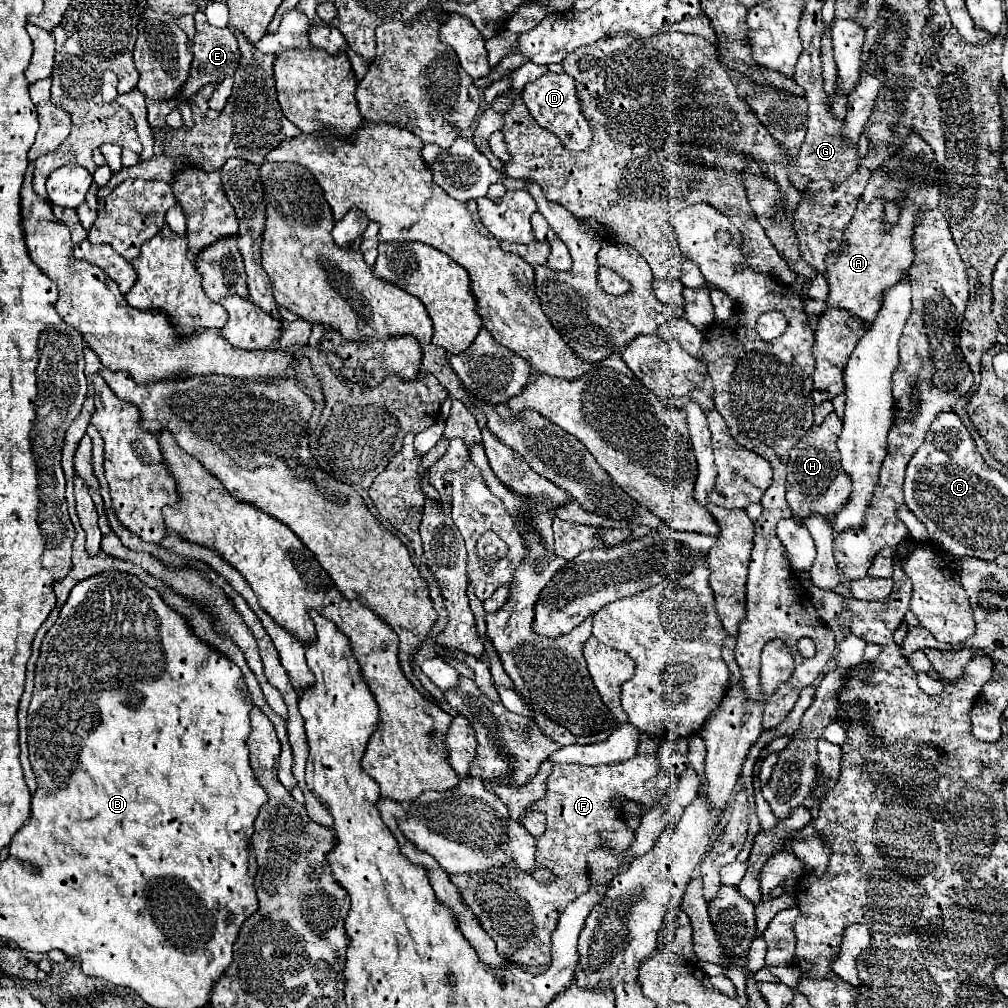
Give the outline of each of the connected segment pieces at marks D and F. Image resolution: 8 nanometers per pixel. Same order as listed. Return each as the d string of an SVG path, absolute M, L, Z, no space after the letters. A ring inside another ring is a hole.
M544 74L536 82L528 83L522 94L532 118L546 130L554 132L568 150L586 150L592 142L590 126L582 114L582 104L576 94L574 78L568 74Z
M638 754L634 760L628 762L614 762L614 764L600 764L600 766L582 766L582 764L554 764L554 770L548 778L548 792L546 798L534 802L528 810L542 810L546 814L546 834L540 836L538 850L536 850L536 868L550 868L558 880L550 884L536 882L530 874L522 874L516 870L482 870L482 874L452 874L450 878L462 890L464 902L470 906L470 910L480 918L482 928L492 934L494 942L498 944L498 954L502 958L510 960L518 966L544 966L552 960L552 932L558 924L558 916L562 910L578 898L580 894L587 892L590 887L590 877L587 868L587 856L590 850L596 848L610 848L614 850L614 856L618 858L620 866L630 866L630 860L626 858L626 850L634 842L634 830L626 826L624 814L616 808L612 808L612 802L617 796L624 796L635 802L642 802L644 806L652 808L660 802L660 798L666 794L668 788L672 788L678 782L678 776L664 772L660 766L660 756L654 754Z

